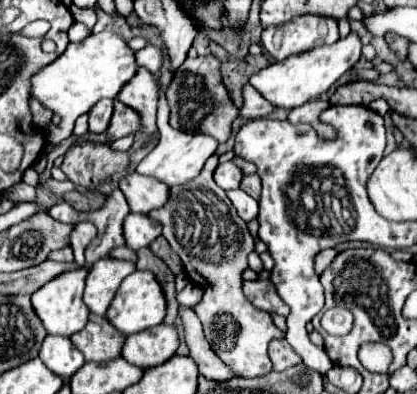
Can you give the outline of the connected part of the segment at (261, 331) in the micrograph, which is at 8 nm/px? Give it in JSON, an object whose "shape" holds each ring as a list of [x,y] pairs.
{"shape":[[[215,153],[193,181],[171,187],[169,201],[149,215],[163,225],[163,237],[183,259],[189,281],[203,287],[203,297],[193,311],[197,313],[213,351],[237,375],[259,377],[271,371],[271,359],[267,355],[269,341],[283,339],[285,333],[273,325],[267,311],[253,307],[243,295],[243,271],[249,267],[247,255],[255,249],[255,239],[249,233],[247,223],[237,217],[225,191],[215,185],[213,171],[217,165],[219,155]]]}

